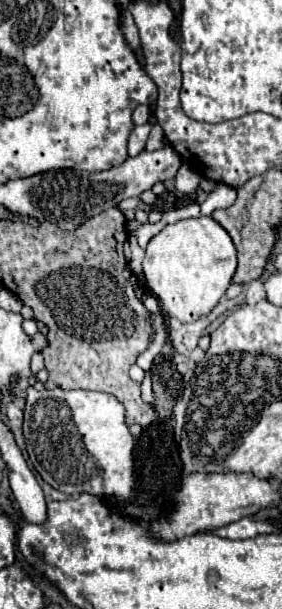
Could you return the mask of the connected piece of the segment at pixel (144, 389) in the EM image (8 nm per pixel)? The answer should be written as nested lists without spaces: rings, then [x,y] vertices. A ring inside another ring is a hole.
[[[150,370],[146,371],[145,378],[141,383],[141,394],[141,397],[145,403],[153,403],[154,396],[152,390],[152,373]]]

